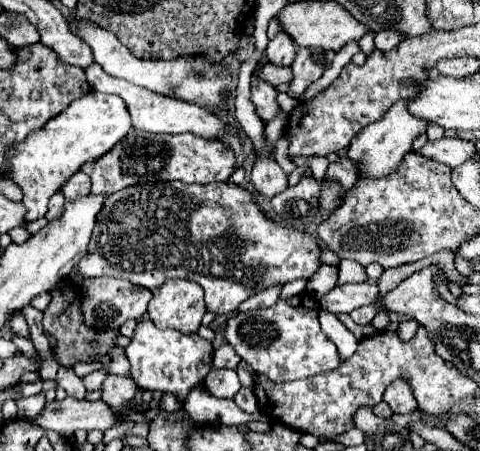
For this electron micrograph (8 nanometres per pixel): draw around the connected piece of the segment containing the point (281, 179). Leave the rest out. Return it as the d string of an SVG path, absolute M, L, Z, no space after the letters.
M265 157L265 159L255 161L253 173L251 173L251 183L259 197L273 199L275 195L279 195L287 189L287 175L275 163L273 157Z

